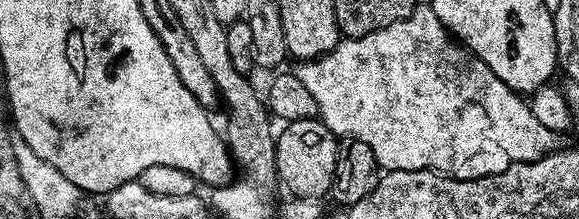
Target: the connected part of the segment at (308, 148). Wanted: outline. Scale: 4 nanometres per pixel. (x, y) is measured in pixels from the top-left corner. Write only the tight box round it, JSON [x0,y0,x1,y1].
[275,119,339,200]

